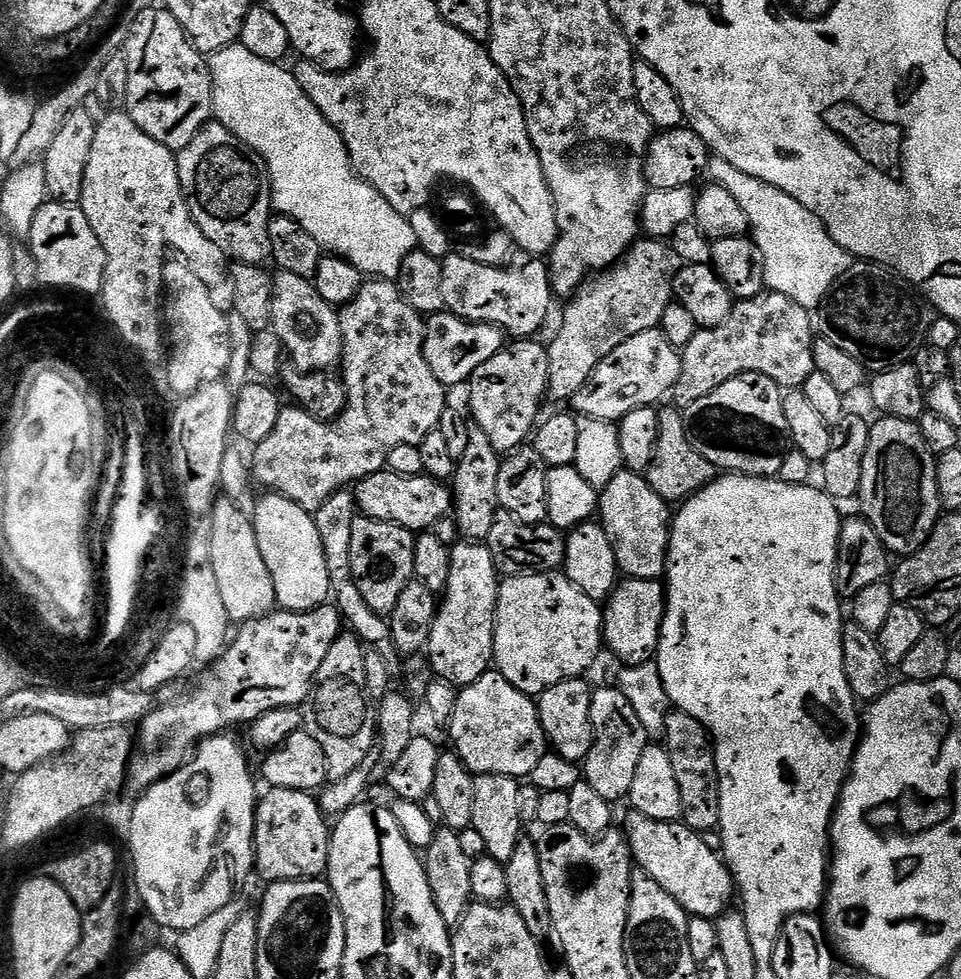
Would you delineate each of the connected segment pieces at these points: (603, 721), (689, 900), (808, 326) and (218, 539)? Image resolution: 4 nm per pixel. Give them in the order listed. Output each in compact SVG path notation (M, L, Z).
M618 686L612 688L597 687L590 702L590 722L596 740L592 743L590 754L582 762L582 776L588 781L602 798L610 802L627 801L632 795L634 773L638 770L638 762L642 762L642 754L650 743L649 736L637 711Z
M635 810L629 811L628 828L626 835L628 845L632 848L632 859L638 865L639 871L645 872L666 894L670 894L677 900L689 917L701 916L710 921L715 921L716 917L723 912L729 911L731 900L734 900L734 881L732 871L724 863L723 855L716 852L707 844L705 837L699 832L695 832L683 822L673 822L671 820L655 820L646 818L646 814Z
M769 292L758 293L754 298L736 300L732 305L732 313L713 328L701 328L690 338L690 342L680 353L682 370L674 389L675 403L681 409L690 407L698 398L706 398L713 390L718 390L722 382L730 382L730 378L738 378L742 374L766 374L766 378L774 378L774 382L784 390L803 389L806 378L816 371L814 362L814 346L818 339L812 333L812 316L809 309L798 306L786 294Z
M227 494L214 500L210 515L212 529L206 542L210 546L210 562L214 566L214 578L218 578L218 590L222 593L228 619L243 622L265 616L277 607L277 602L274 578L270 578L270 570L266 570L266 562L262 562L262 550L258 550L252 517L236 504L239 503Z

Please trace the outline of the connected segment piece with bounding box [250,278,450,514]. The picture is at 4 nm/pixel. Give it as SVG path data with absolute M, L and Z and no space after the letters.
M379 278L369 279L367 282L361 283L358 294L349 304L343 305L339 309L340 325L342 326L342 342L344 343L344 355L342 357L342 379L346 390L348 391L348 402L342 414L335 420L319 420L317 416L309 414L305 408L299 406L281 407L278 414L278 426L274 426L274 430L270 430L270 435L262 438L260 444L255 445L253 456L250 456L250 472L260 484L265 484L267 491L272 494L279 494L290 498L298 506L302 506L307 512L315 514L322 506L322 502L326 502L326 498L330 498L336 492L343 492L349 486L355 485L362 478L366 478L375 472L385 471L388 455L390 450L395 450L397 446L418 446L422 442L422 438L426 438L426 434L437 431L440 427L440 419L444 413L444 409L449 407L450 400L446 393L446 385L438 382L438 378L434 374L434 370L430 370L430 362L426 360L424 353L424 334L426 331L426 320L421 312L414 310L414 306L410 306L410 302L406 302L404 295L400 293L400 286L395 280L382 280Z

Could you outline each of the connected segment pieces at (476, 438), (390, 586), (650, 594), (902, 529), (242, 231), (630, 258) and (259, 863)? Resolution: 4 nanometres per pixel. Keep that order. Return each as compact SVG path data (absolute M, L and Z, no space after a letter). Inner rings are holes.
M473 426L466 454L462 454L456 465L456 474L450 481L456 525L465 540L487 541L490 526L494 526L496 513L501 511L498 502L498 470L501 459L501 453L496 452L494 446L490 446L490 438L486 438L486 434L482 434L480 428Z
M358 514L354 518L354 535L350 537L350 570L354 570L354 582L358 582L358 590L362 590L362 598L366 598L366 606L381 614L390 614L402 590L413 583L414 546L416 536L397 524L375 520L369 516Z
M624 578L616 585L603 605L603 643L621 660L624 666L651 661L660 644L660 631L664 621L666 588L660 580L634 580Z
M884 416L872 424L870 442L866 446L866 458L862 462L862 486L858 503L864 507L864 519L874 526L878 538L882 538L889 553L896 555L897 552L897 557L913 556L930 538L941 518L942 509L936 477L936 457L926 446L926 438L917 421Z
M209 122L194 142L178 153L176 165L184 200L202 234L225 252L229 261L263 265L272 254L268 224L274 215L268 163L226 126Z
M640 238L610 268L605 268L591 276L581 284L575 296L567 301L568 309L564 312L564 321L556 332L552 344L547 345L550 362L550 378L548 379L548 396L551 399L571 401L582 386L586 386L586 378L594 374L594 366L606 358L606 354L618 350L622 342L634 338L634 334L642 334L642 330L659 328L662 314L674 303L672 283L680 271L682 262L674 254L674 250L663 239Z
M268 788L265 793L259 797L256 809L255 875L268 884L323 877L328 871L332 834L319 799L311 792L281 788Z

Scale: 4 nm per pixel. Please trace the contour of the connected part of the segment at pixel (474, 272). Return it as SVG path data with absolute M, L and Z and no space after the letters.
M449 254L442 261L442 298L447 311L476 324L493 324L512 338L532 338L548 320L554 293L543 259L528 258L525 264L509 263L502 268L470 262L462 254Z

